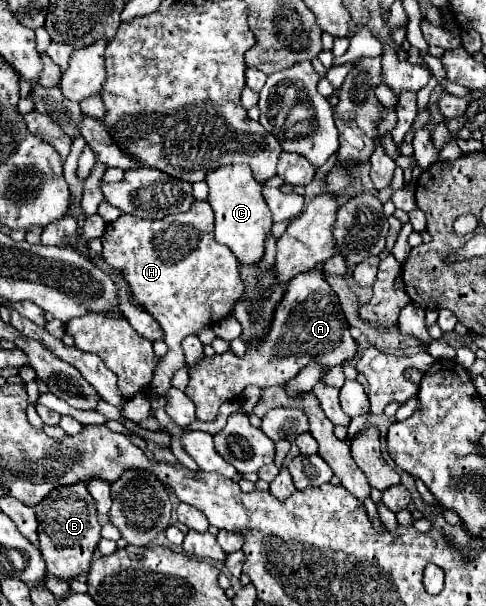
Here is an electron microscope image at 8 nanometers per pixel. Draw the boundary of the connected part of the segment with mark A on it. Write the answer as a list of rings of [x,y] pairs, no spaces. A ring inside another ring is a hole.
[[[306,271],[296,275],[276,307],[272,329],[266,335],[264,343],[256,349],[246,349],[244,357],[236,357],[232,351],[224,355],[214,355],[214,359],[204,359],[196,367],[188,367],[190,383],[186,395],[196,405],[196,417],[200,421],[212,421],[218,413],[218,407],[224,401],[236,399],[244,387],[256,383],[288,383],[300,373],[310,361],[318,361],[326,367],[334,367],[352,359],[356,353],[356,341],[350,337],[348,323],[340,311],[336,293],[324,279],[322,271]]]

